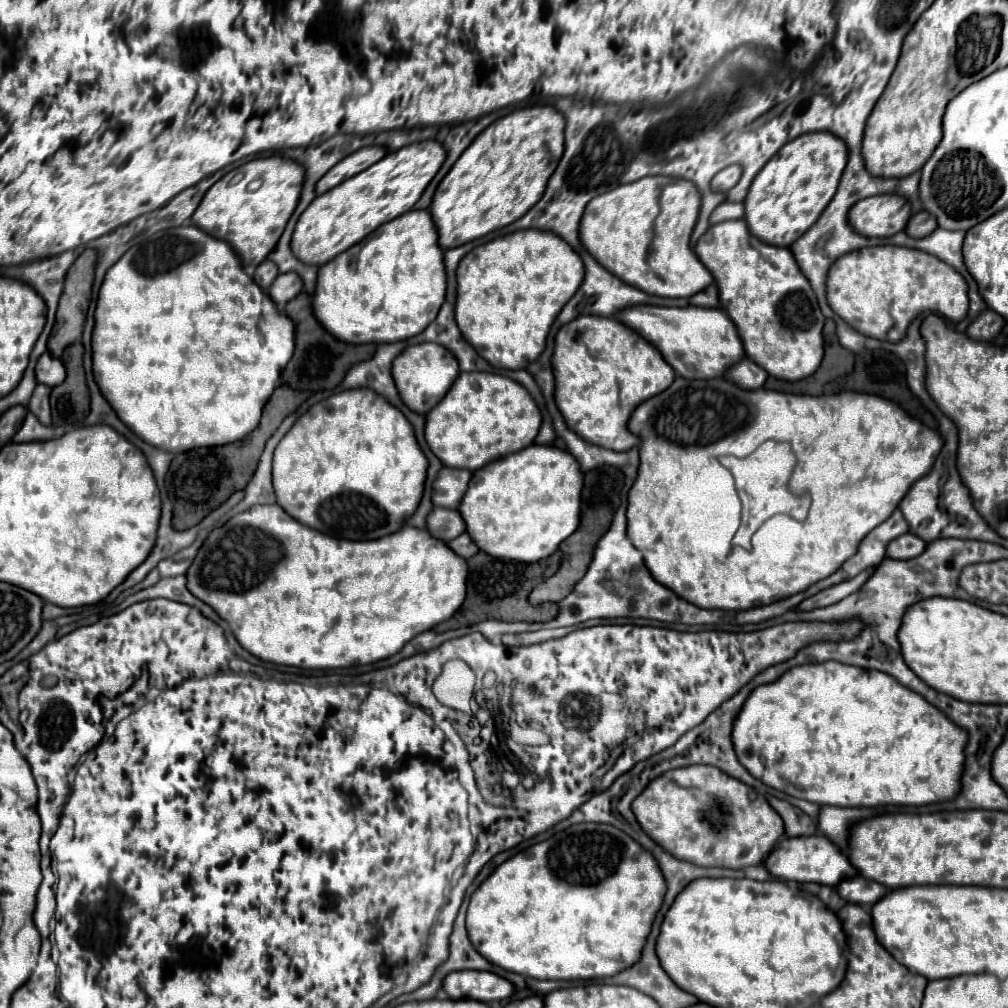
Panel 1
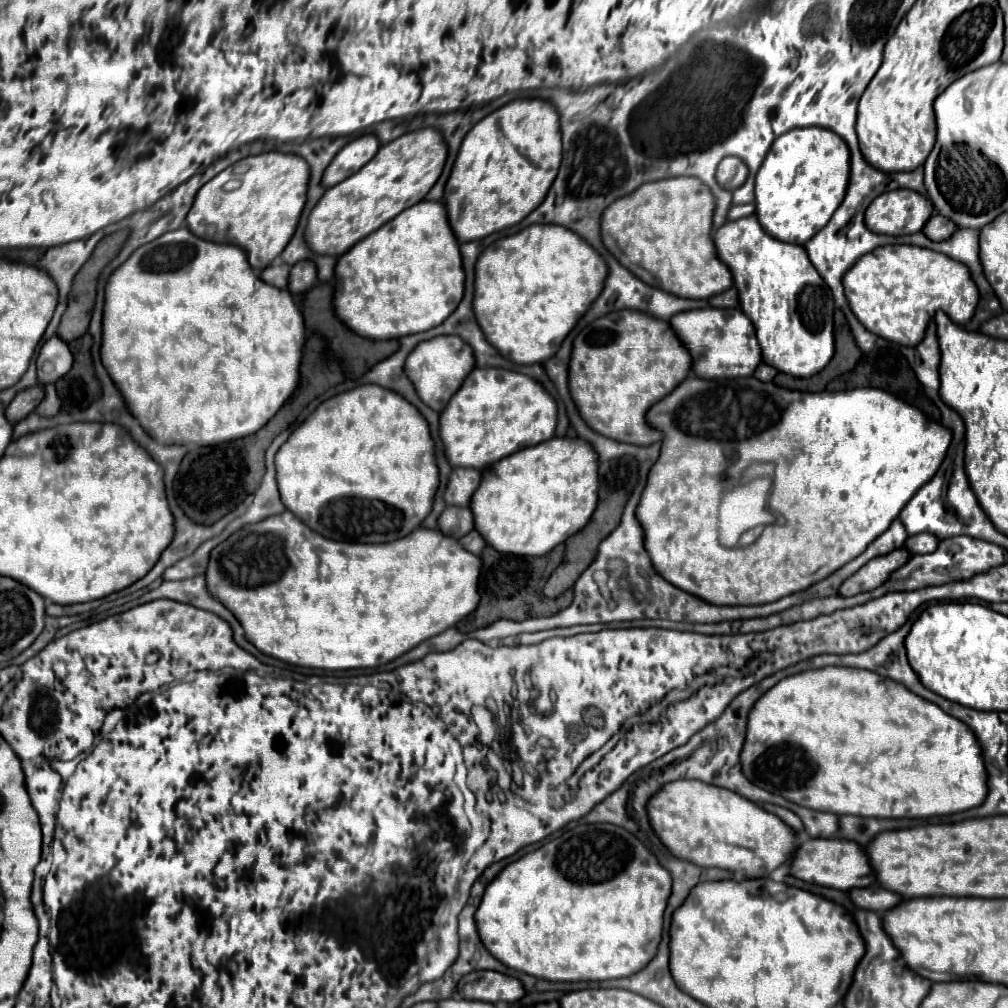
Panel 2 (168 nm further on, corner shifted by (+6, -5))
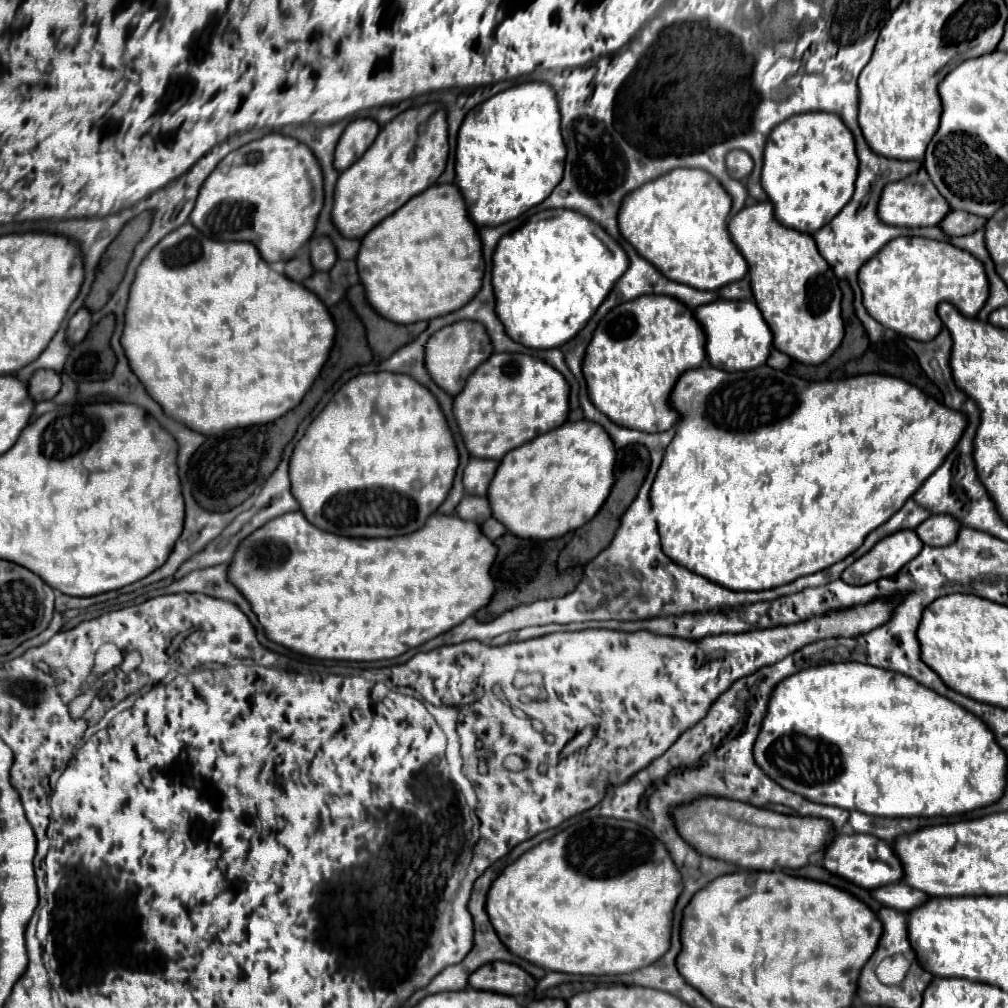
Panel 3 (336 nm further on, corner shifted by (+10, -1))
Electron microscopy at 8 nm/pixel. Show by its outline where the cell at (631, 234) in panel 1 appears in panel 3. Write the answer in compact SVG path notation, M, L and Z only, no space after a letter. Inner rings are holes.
M676 168L624 196L618 228L622 238L668 280L698 290L720 290L748 272L726 230L730 204L728 192L714 176L696 168Z

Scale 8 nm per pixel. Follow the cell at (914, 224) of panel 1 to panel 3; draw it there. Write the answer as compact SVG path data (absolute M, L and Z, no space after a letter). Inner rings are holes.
M948 212L938 226L948 236L964 236L964 234L970 234L974 230L980 230L984 224L986 224L984 218L978 218L978 216L972 216L972 214L964 214L964 212Z

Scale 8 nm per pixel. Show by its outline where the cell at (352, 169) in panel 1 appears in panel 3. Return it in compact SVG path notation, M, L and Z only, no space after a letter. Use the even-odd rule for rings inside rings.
M356 118L352 120L344 134L338 140L336 152L334 152L334 166L338 172L350 168L362 154L368 150L368 146L376 140L376 134L380 132L380 126L370 118Z

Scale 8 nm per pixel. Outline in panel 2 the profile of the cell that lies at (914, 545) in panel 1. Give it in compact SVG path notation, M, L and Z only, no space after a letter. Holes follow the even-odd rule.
M916 534L916 536L910 536L906 540L906 548L912 552L912 554L928 554L932 550L938 548L938 538L934 534Z

